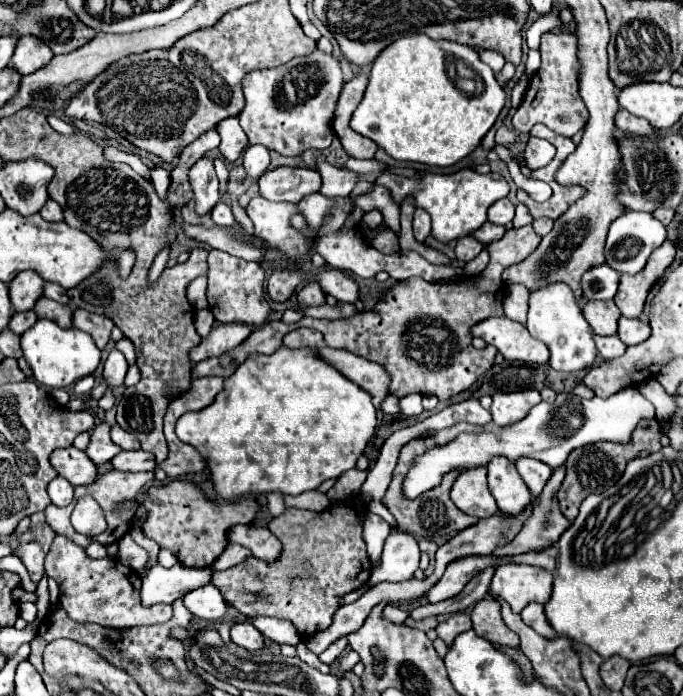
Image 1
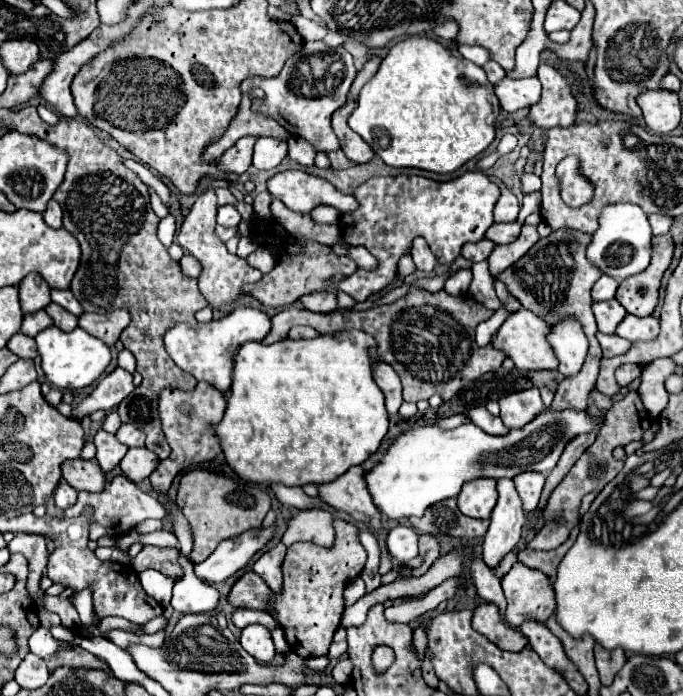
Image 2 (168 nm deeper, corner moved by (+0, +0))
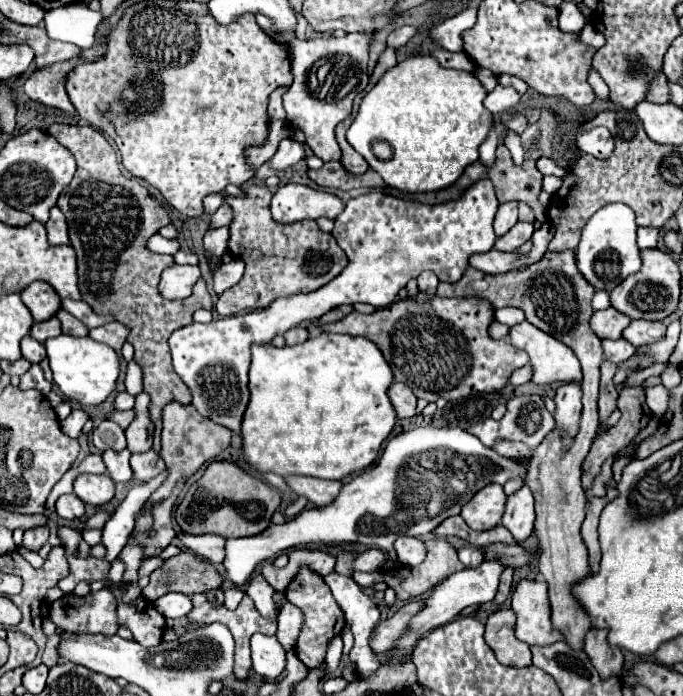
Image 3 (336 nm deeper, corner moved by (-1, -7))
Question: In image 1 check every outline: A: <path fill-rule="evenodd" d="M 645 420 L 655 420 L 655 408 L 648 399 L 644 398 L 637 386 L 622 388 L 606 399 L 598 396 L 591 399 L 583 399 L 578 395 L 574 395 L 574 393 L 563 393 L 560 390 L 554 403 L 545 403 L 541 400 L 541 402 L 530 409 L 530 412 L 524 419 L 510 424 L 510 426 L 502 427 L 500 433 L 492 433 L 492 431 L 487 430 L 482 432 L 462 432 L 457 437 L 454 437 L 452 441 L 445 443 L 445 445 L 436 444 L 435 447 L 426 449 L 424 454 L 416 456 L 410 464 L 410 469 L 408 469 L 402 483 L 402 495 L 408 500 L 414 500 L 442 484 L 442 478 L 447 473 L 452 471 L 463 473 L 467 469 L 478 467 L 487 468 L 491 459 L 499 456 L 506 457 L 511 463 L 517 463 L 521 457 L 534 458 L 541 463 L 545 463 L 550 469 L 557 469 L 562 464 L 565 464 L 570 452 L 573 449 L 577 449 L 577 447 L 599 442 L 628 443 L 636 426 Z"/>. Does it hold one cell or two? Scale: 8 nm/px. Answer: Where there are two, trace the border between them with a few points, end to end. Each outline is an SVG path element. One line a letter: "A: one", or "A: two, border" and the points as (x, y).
A: one

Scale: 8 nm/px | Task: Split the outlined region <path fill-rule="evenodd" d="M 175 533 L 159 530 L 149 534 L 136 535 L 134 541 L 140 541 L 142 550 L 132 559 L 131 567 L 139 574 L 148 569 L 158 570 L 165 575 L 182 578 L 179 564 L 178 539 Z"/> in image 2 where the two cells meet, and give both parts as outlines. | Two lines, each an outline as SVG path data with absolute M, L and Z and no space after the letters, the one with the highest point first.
M159 530L149 534L136 535L134 533L134 541L140 541L142 545L152 545L163 548L178 548L179 542L170 531Z
M143 545L144 548L132 559L131 567L139 574L148 569L158 570L165 575L182 578L178 548L163 548Z

